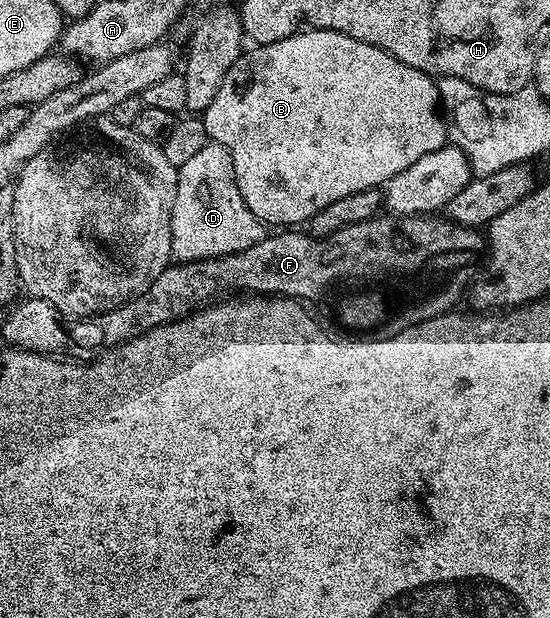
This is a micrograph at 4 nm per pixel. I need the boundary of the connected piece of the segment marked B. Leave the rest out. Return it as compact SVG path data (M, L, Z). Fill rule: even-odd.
M323 28L299 30L280 42L259 44L251 47L224 74L224 82L220 82L220 90L216 90L216 98L212 98L212 106L208 106L200 118L206 127L207 137L215 144L222 144L228 154L232 154L232 166L236 174L236 186L240 190L240 198L244 198L244 206L256 214L256 218L267 226L302 226L311 220L324 206L332 206L332 202L340 202L340 198L348 198L348 194L356 194L360 190L385 186L400 170L408 170L416 158L423 154L432 154L436 150L447 147L448 129L440 115L440 101L435 77L426 72L416 70L400 58L392 58L384 50L372 46L368 42L360 42L348 34L340 34Z

